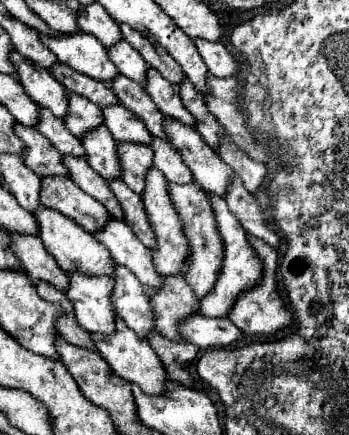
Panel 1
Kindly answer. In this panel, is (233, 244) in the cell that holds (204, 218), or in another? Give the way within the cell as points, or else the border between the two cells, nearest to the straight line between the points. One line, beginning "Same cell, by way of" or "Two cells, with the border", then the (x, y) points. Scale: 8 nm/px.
Two cells, with the border (210, 294), (216, 285), (222, 269), (224, 243), (220, 236), (220, 231), (217, 229), (216, 217), (214, 216), (208, 193)

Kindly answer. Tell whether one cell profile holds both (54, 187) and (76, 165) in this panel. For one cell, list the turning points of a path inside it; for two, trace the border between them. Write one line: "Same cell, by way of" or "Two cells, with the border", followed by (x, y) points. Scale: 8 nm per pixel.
Two cells, with the border (69, 177), (86, 194), (95, 198), (100, 204), (103, 204), (111, 214), (111, 217)

